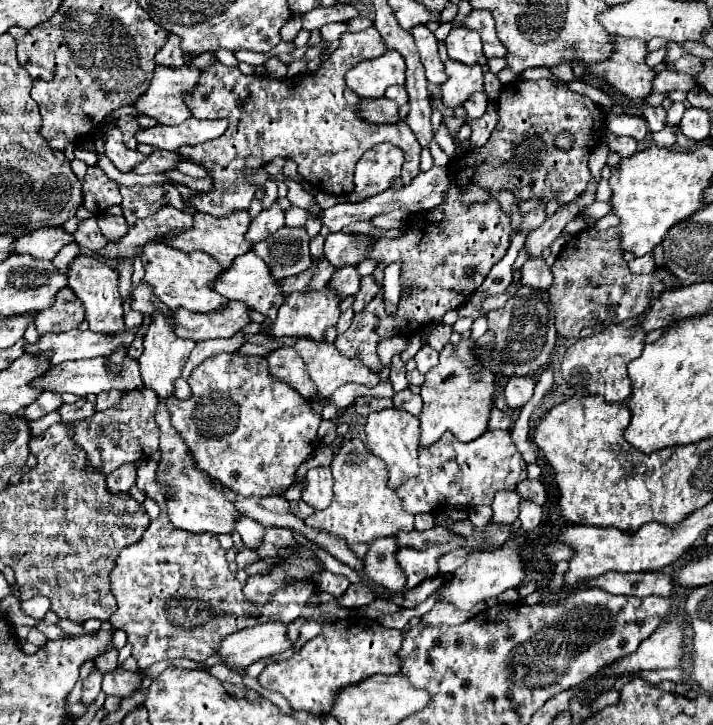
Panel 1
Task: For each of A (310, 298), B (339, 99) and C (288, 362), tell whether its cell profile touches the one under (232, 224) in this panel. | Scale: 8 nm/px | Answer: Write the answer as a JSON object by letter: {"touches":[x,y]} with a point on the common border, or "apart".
{"A":"apart","B":{"touches":[217,216]},"C":"apart"}

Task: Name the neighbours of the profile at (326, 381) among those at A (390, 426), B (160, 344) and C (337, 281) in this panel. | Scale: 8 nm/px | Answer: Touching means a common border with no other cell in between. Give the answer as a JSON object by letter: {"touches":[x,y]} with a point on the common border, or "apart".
{"A":"apart","B":"apart","C":"apart"}

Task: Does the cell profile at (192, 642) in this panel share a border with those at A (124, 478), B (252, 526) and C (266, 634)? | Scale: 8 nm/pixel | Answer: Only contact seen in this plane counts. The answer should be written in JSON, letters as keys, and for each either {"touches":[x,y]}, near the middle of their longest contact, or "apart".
{"A":{"touches":[136,476]},"B":"apart","C":{"touches":[235,631]}}

